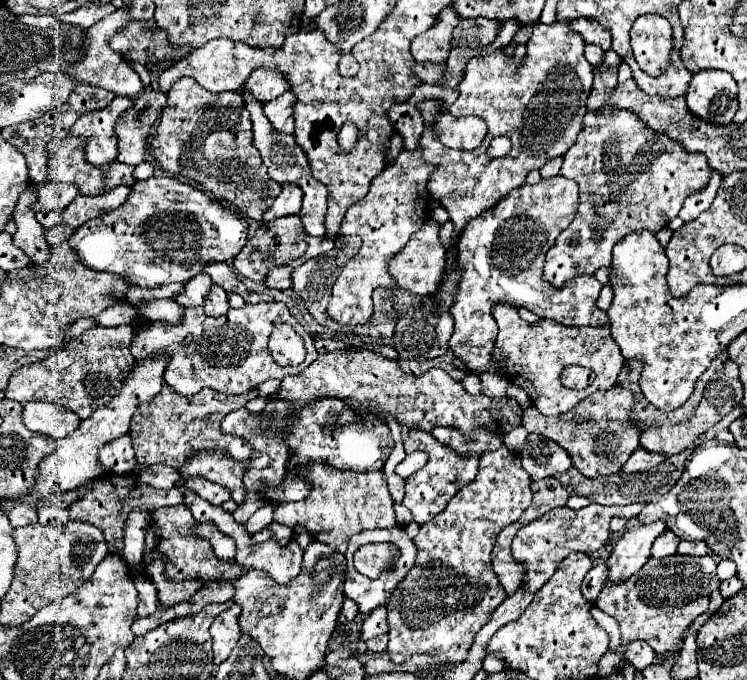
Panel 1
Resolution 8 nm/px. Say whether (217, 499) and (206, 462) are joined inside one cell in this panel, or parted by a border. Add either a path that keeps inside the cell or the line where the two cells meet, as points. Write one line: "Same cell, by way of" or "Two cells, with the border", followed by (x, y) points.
Two cells, with the border (181, 478), (195, 476), (206, 478), (225, 487), (225, 490), (231, 493), (231, 498)

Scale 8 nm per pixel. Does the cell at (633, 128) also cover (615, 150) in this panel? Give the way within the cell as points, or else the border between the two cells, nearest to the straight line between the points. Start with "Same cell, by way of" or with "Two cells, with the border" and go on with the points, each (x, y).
Same cell, by way of (618, 135)

